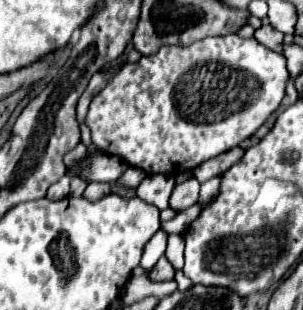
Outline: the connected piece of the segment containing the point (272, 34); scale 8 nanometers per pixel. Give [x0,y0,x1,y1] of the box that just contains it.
[254,24,284,52]

